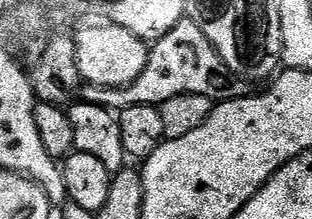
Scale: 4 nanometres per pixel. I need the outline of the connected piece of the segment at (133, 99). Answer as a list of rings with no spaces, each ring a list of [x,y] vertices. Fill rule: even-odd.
[[[182,18],[174,28],[167,30],[167,34],[163,34],[163,38],[152,41],[147,66],[143,66],[143,74],[139,74],[135,82],[131,82],[126,88],[85,84],[80,89],[79,96],[86,104],[120,110],[140,104],[160,106],[171,98],[179,98],[179,94],[203,94],[203,98],[220,102],[238,100],[246,92],[246,81],[238,78],[223,62],[223,58],[219,58],[215,46],[207,42],[207,34],[203,34],[203,30],[195,26],[195,22]]]

